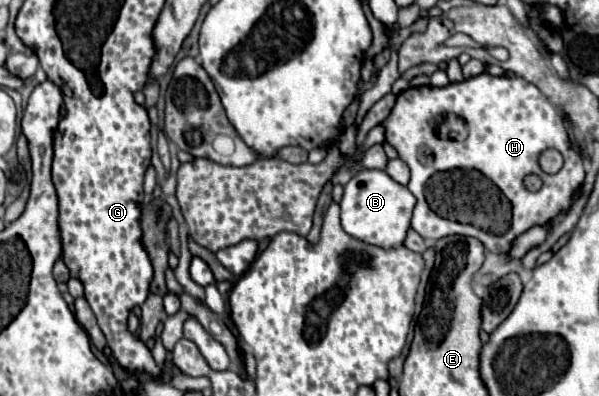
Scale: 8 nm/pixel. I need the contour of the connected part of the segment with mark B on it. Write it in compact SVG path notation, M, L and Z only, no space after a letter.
M361 169L347 185L341 199L341 225L343 229L371 245L379 247L399 247L409 229L411 211L415 207L415 197L407 187L395 183L385 171Z

